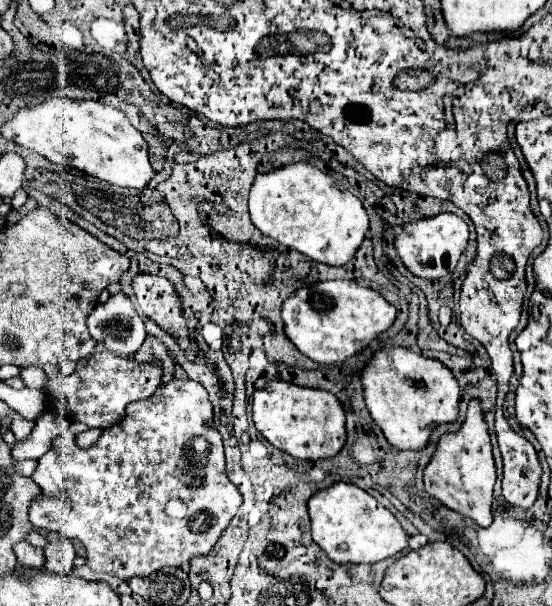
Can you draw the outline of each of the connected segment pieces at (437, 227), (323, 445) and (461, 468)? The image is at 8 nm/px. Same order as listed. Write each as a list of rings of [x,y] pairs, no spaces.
[[[439,214],[439,216],[433,216],[433,218],[411,222],[395,238],[395,248],[397,248],[403,264],[415,276],[429,278],[429,280],[453,274],[457,260],[465,252],[467,244],[469,244],[469,228],[455,214]]]
[[[271,380],[255,390],[253,422],[265,440],[295,460],[331,458],[347,442],[343,404],[331,392],[301,388],[285,380]]]
[[[471,400],[467,418],[459,428],[459,432],[441,436],[437,450],[425,468],[425,476],[423,476],[425,490],[429,496],[437,498],[449,510],[455,510],[475,520],[479,526],[487,528],[493,522],[491,500],[493,500],[495,478],[497,478],[497,472],[495,472],[493,454],[491,454],[489,430],[483,420],[483,408],[479,400]]]

